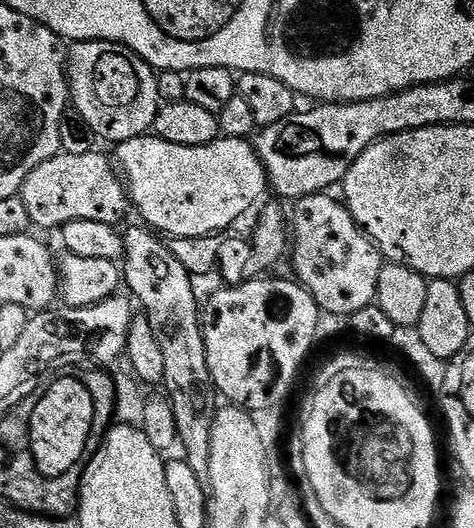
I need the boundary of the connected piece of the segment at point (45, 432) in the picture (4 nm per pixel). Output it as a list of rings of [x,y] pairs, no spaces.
[[[73,376],[54,379],[31,417],[28,451],[35,466],[45,476],[62,476],[67,474],[67,470],[78,467],[86,459],[85,447],[92,425],[93,399],[91,394],[87,394],[86,381],[76,380]]]

